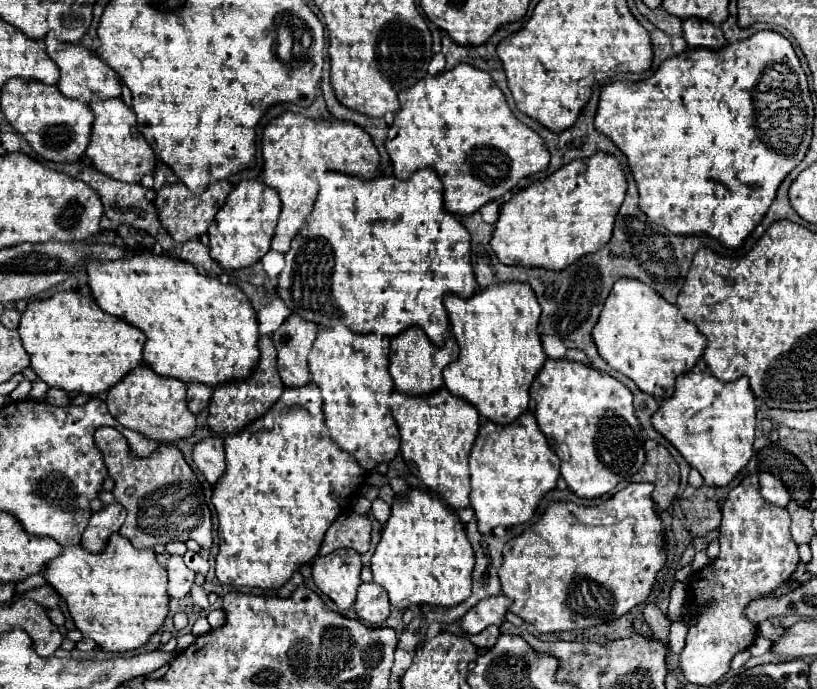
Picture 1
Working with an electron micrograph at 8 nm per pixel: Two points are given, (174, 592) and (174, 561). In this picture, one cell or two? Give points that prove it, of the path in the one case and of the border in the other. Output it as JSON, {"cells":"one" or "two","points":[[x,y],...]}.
{"cells":"one","points":[[179,574]]}

